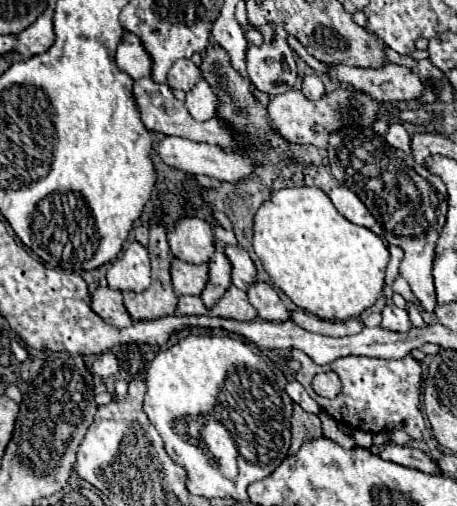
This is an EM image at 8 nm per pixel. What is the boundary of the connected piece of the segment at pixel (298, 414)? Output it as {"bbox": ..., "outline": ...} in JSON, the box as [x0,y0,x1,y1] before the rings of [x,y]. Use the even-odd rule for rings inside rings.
{"bbox":[289,403,317,455],"outline":[[[294,403],[291,417],[292,441],[289,448],[289,455],[297,453],[301,446],[301,441],[307,441],[307,427],[305,427],[303,419],[317,419],[317,415],[311,415],[311,413],[303,411],[297,403]]]}

